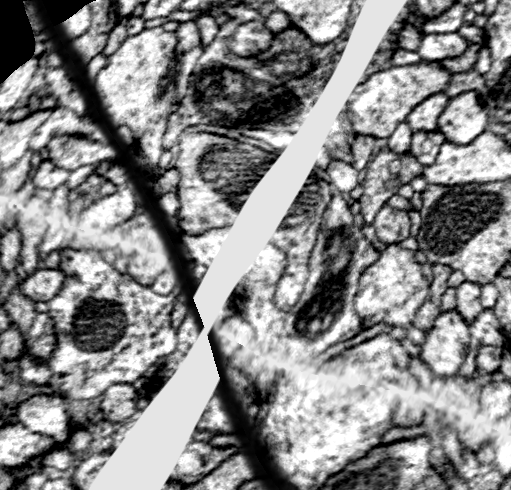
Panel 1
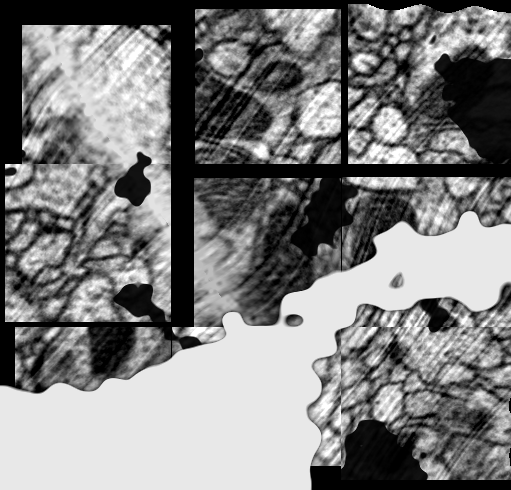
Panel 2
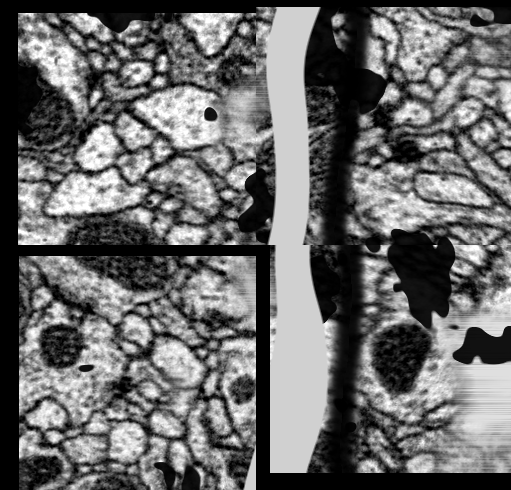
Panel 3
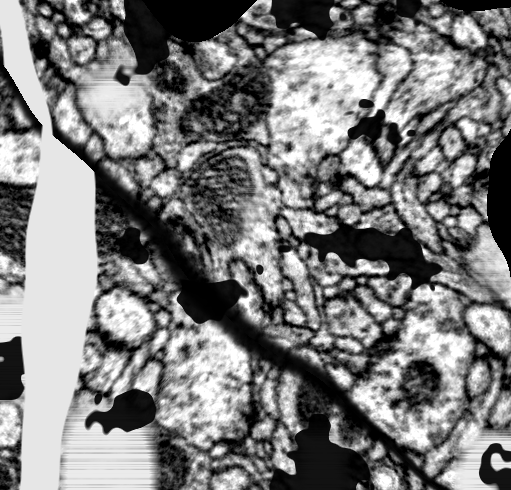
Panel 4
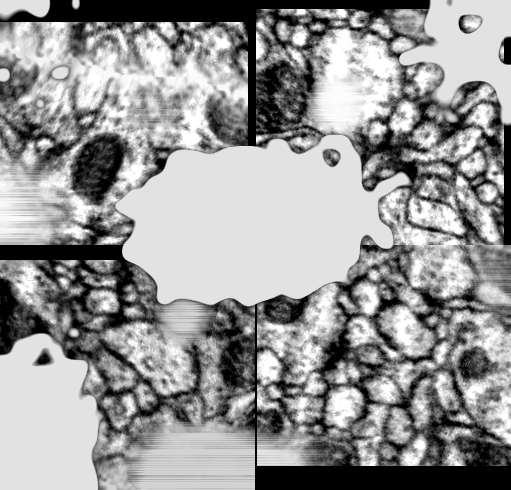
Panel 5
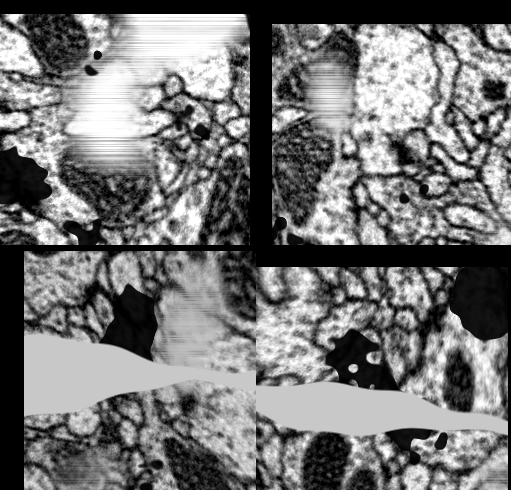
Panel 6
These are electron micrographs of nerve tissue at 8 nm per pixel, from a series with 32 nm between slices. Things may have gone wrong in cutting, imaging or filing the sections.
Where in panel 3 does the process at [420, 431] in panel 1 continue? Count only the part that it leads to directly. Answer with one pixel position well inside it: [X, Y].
[233, 441]

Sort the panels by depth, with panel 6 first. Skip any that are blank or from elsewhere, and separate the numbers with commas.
6, 4, 2, 3, 5, 1

